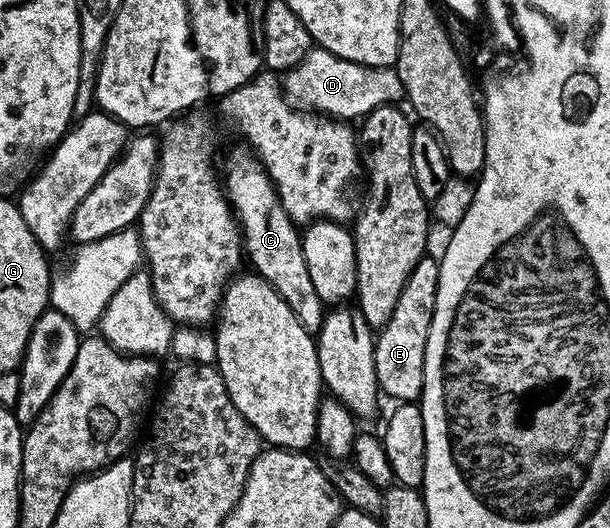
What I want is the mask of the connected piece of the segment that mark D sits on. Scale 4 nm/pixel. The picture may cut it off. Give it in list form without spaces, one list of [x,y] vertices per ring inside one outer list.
[[[313,47],[282,80],[283,97],[294,109],[314,111],[335,120],[365,117],[376,107],[397,105],[405,99],[403,84],[395,67],[364,66]]]

